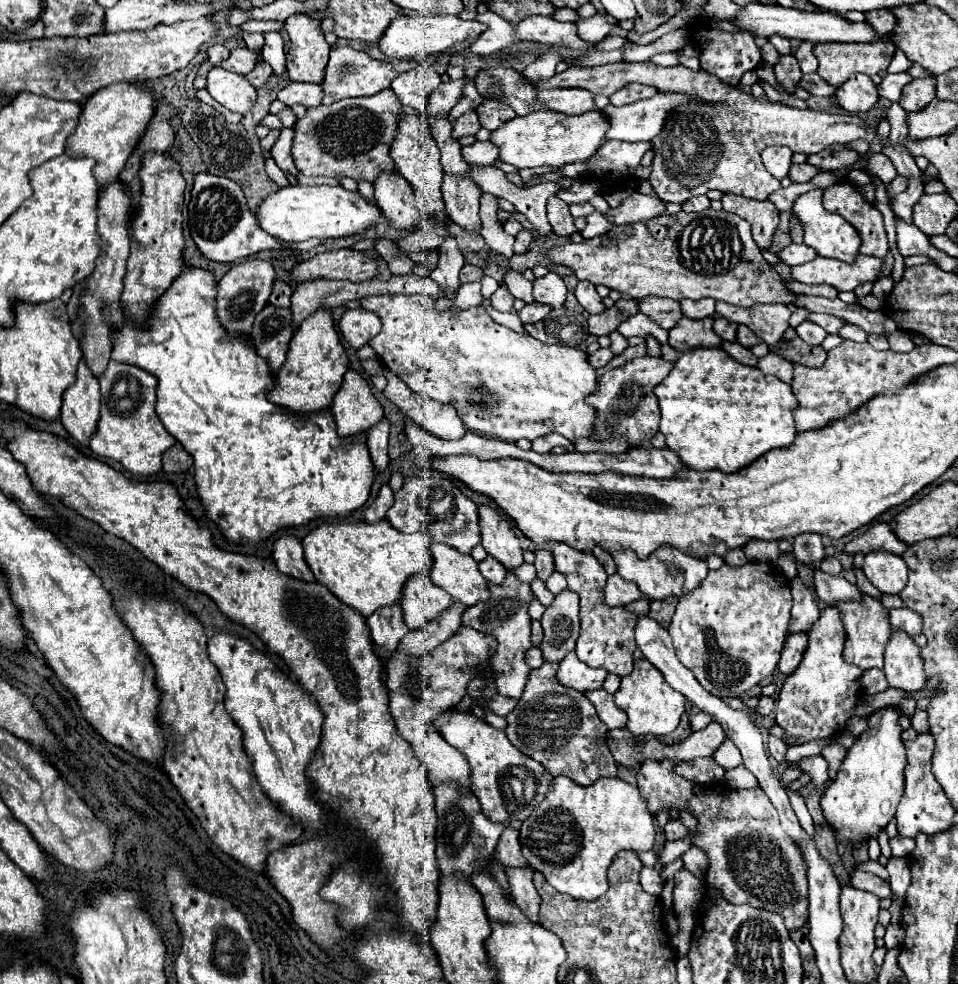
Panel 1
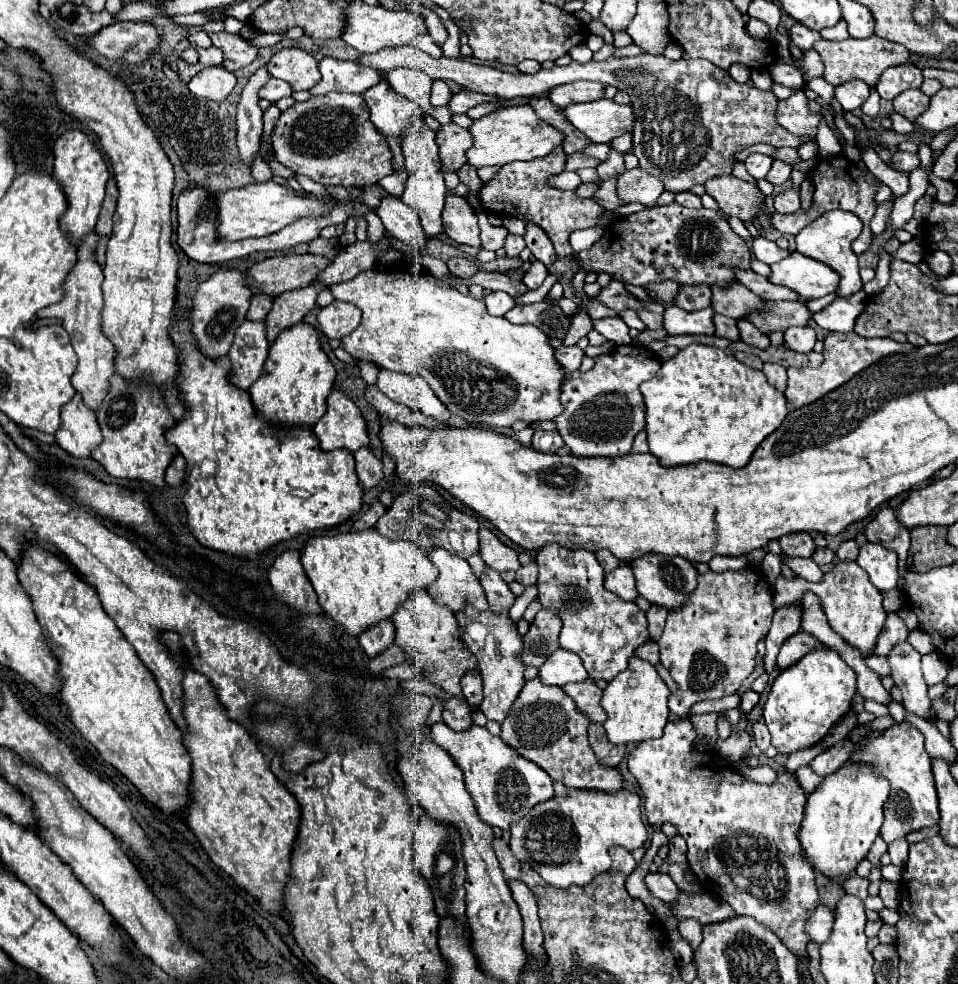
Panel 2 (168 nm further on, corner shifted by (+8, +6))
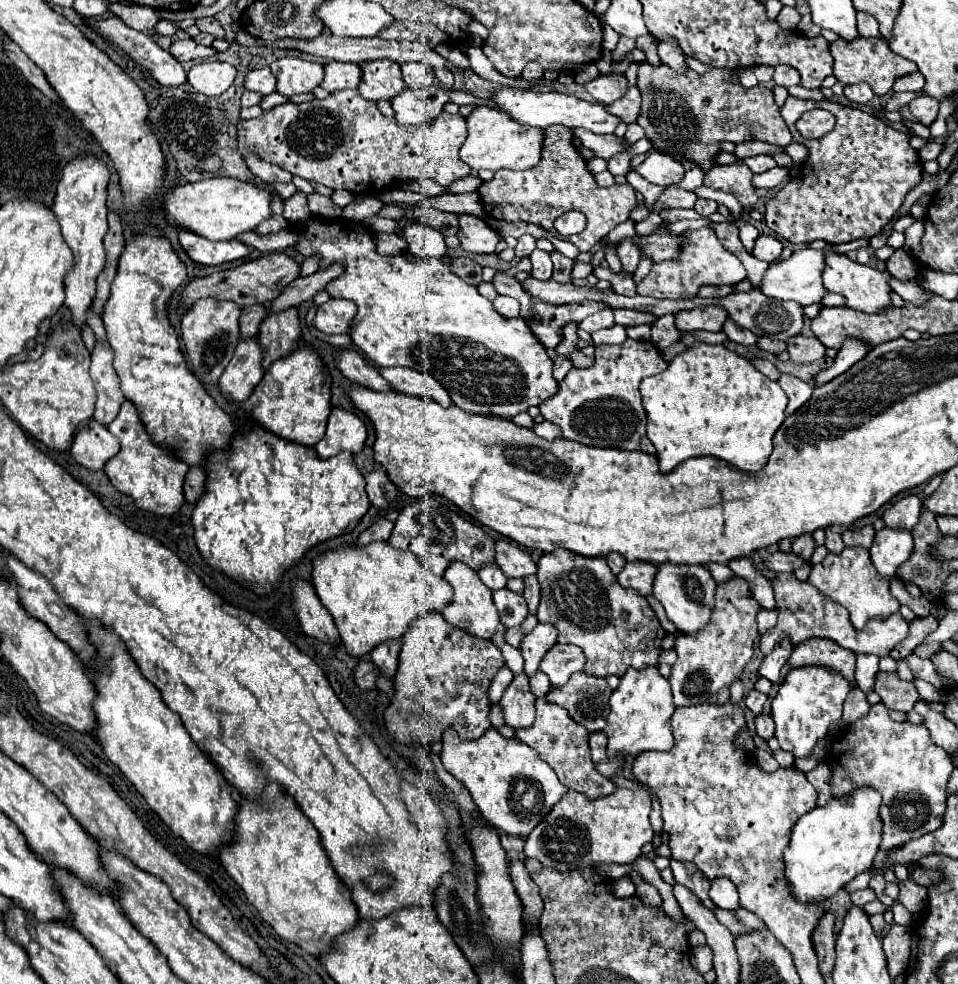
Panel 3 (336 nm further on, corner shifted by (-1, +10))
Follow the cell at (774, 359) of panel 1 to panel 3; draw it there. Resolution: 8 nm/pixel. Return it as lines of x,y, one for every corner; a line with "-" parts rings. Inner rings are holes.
781,375
777,383
781,385
781,389
783,389
783,391
787,393
787,397
789,397
789,405
787,405
787,409
785,409
787,415
795,413
805,401
809,401
811,391
813,391
805,381
801,381
801,379
793,377
793,375

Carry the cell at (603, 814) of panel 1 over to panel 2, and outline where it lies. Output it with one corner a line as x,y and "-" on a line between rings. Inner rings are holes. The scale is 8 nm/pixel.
554,783
554,797
548,801
542,801
528,813
528,817
522,817
520,821
510,825
510,849
512,853
524,863
530,863
532,869
552,887
556,889
568,889
570,885
588,885
596,877
596,873
602,873
610,865
608,847
622,845
624,849
632,851
646,843
648,833
642,823
642,811
640,811
640,797
634,791
620,789
614,793
608,791
596,791
596,789
572,789
564,783

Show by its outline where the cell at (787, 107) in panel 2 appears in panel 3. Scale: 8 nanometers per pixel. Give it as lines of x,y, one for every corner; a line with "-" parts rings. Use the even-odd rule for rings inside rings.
787,97
781,117
789,127
793,141
807,147
807,159
799,167
801,179
791,179
773,199
765,201
765,223
777,235
791,243
809,245
815,239
829,243
849,243
869,239
881,233
883,225
899,209
903,197
921,183
923,163
909,145
909,135
889,127
855,107
833,101
807,101
-
811,109
827,109
837,117
831,133
819,139
805,139
795,129
795,121

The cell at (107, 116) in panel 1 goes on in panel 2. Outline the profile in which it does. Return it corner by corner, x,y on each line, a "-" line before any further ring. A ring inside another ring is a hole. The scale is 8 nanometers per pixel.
68,129
54,143
54,175
68,193
68,211
60,221
64,225
64,231
72,235
74,245
78,245
80,239
96,225
96,217
100,213
100,205
104,199
106,181
110,177
110,167
104,161
104,153
94,143
90,133

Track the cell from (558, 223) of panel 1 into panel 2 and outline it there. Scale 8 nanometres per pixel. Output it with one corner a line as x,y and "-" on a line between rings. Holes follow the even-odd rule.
562,149
560,153
552,153
552,157
508,163
496,173
494,179
490,179
480,189
480,201
486,211
502,217
512,215
522,221
534,221
546,231
560,257
568,257
574,253
568,243
568,235
576,229
586,229
596,225
598,217
604,211
594,199
580,199
574,195
574,191
558,191
548,187
548,177
564,171
565,164
566,155

